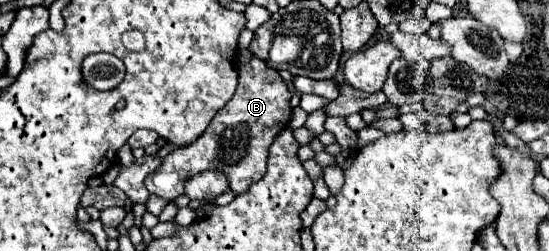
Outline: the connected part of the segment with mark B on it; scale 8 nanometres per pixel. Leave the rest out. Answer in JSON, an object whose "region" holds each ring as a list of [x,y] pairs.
{"region":[[[252,57],[248,63],[242,63],[234,97],[226,103],[224,109],[216,113],[198,141],[188,147],[180,147],[164,157],[162,167],[146,177],[146,189],[166,201],[174,201],[178,195],[184,193],[184,183],[194,173],[218,169],[226,173],[226,177],[230,179],[230,187],[236,193],[244,193],[266,173],[268,149],[274,137],[288,125],[292,115],[290,97],[292,93],[288,91],[282,77],[262,59]]]}

